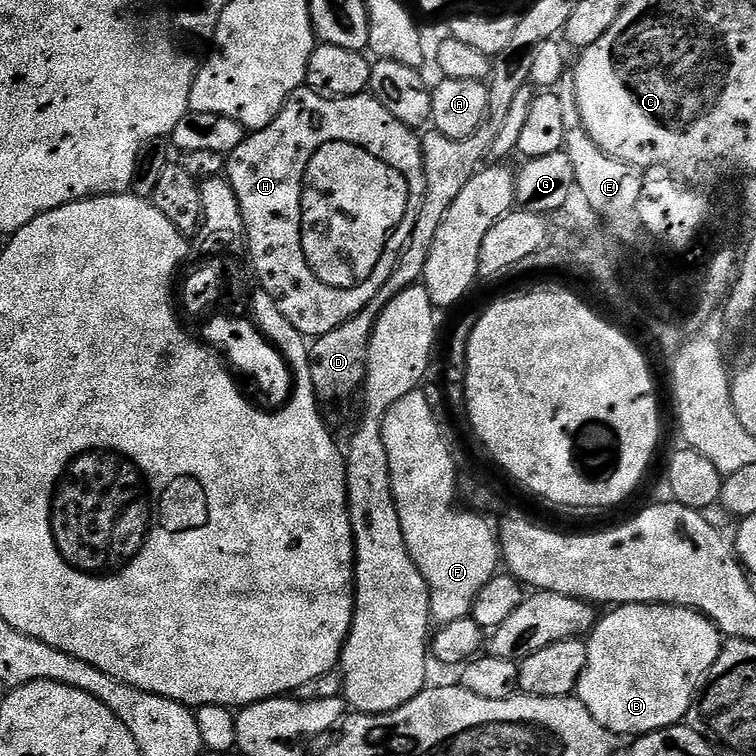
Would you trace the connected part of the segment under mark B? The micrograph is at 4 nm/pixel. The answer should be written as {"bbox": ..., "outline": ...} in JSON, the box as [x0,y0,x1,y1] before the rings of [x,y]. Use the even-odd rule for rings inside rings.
{"bbox":[574,604,722,738],"outline":[[[622,604],[605,612],[608,613],[605,616],[603,613],[597,619],[590,635],[587,637],[586,666],[576,683],[574,693],[576,699],[582,702],[582,706],[586,706],[586,710],[590,710],[594,722],[598,722],[608,732],[620,738],[623,738],[623,736],[628,736],[627,738],[644,736],[648,732],[657,732],[663,728],[669,728],[681,723],[687,717],[692,701],[695,700],[701,684],[707,680],[709,670],[714,666],[714,662],[718,662],[718,654],[722,647],[720,629],[716,627],[711,618],[703,616],[701,612],[696,612],[692,608],[679,608],[673,604]]]}

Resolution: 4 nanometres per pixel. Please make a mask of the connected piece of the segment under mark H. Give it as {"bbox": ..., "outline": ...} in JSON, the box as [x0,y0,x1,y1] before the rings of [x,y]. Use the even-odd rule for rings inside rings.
{"bbox":[226,86,426,338],"outline":[[[307,86],[299,88],[282,106],[282,110],[270,122],[270,126],[257,128],[249,131],[244,137],[242,146],[238,150],[231,152],[226,158],[226,175],[230,186],[234,186],[234,194],[238,194],[238,206],[242,210],[242,222],[244,223],[243,239],[248,240],[248,256],[252,259],[251,275],[260,286],[260,291],[270,294],[275,300],[280,301],[282,314],[286,314],[286,319],[294,330],[298,330],[305,338],[315,338],[322,334],[330,334],[330,330],[338,330],[342,322],[354,318],[368,305],[386,286],[390,274],[394,274],[396,263],[399,262],[404,248],[408,245],[410,234],[414,230],[416,213],[420,211],[424,201],[424,191],[426,190],[426,178],[424,177],[424,151],[420,145],[421,137],[413,129],[406,127],[382,102],[378,102],[371,94],[361,94],[358,96],[322,96],[315,92],[313,88]],[[330,142],[346,142],[374,154],[386,166],[394,166],[406,178],[408,183],[408,205],[406,214],[402,222],[390,234],[390,238],[384,247],[382,258],[378,258],[378,266],[358,286],[349,288],[335,288],[326,286],[310,270],[306,262],[306,254],[302,250],[302,194],[304,193],[304,171],[314,158],[314,154],[322,146]]]}

